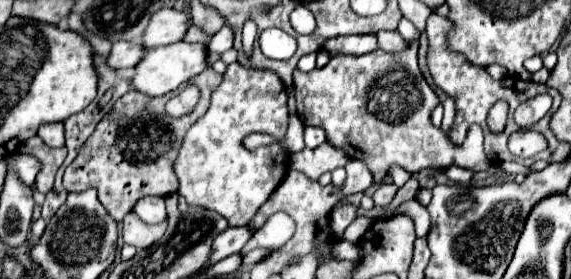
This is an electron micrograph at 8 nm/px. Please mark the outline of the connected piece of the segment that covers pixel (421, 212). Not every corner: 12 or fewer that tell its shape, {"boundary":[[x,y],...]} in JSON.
{"boundary":[[416,200],[404,202],[394,214],[408,214],[416,224],[416,236],[426,238],[430,214]]}

